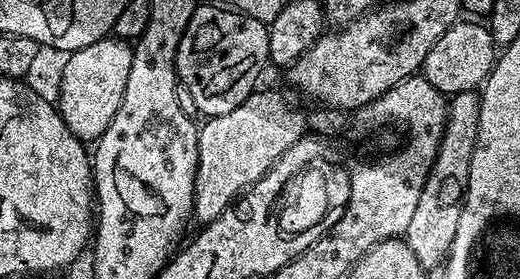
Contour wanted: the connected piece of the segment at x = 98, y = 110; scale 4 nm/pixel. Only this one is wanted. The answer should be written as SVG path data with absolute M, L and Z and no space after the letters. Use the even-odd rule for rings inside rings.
M103 38L69 53L62 68L62 81L58 84L58 113L64 118L68 130L83 142L97 142L108 130L120 102L124 102L124 90L128 87L128 73L132 71L131 41Z

